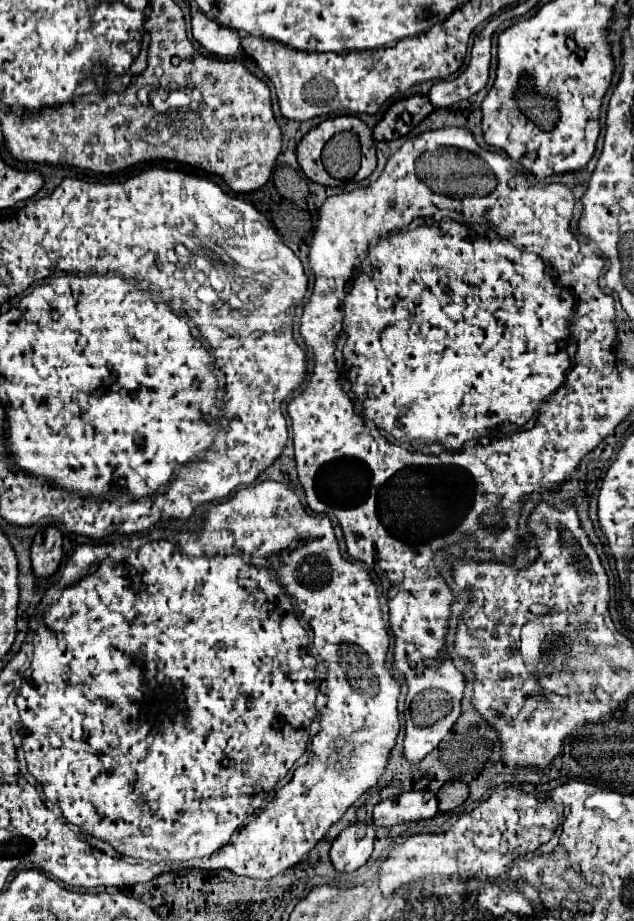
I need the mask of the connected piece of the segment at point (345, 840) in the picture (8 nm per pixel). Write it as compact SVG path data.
M353 822L351 826L347 826L333 840L333 846L331 846L331 862L335 870L353 872L361 868L373 852L375 834L377 834L377 828L373 824Z

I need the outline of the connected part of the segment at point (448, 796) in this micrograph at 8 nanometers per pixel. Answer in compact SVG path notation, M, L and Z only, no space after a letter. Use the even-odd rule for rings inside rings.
M449 780L441 786L441 790L437 792L439 798L439 810L447 812L449 808L455 808L459 804L463 804L469 796L469 786L465 782L459 780Z

